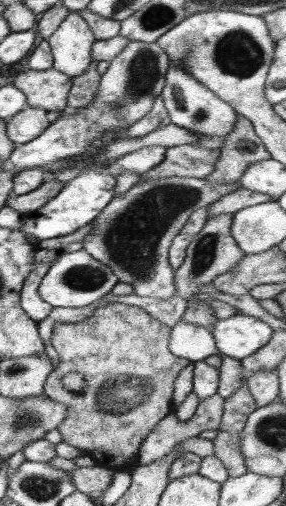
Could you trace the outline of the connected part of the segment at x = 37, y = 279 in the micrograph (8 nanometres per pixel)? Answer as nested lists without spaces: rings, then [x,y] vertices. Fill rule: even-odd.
[[[38,262],[26,277],[20,293],[22,309],[36,323],[40,323],[45,318],[48,318],[48,314],[53,309],[51,304],[42,300],[42,297],[38,294],[41,280],[48,272],[51,264],[52,262]]]

